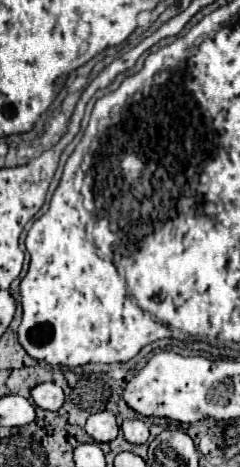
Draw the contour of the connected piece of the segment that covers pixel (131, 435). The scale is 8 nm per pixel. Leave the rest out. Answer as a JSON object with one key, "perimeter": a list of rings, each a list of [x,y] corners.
{"perimeter":[[[124,420],[120,430],[130,444],[144,444],[148,440],[148,426],[142,420]]]}

